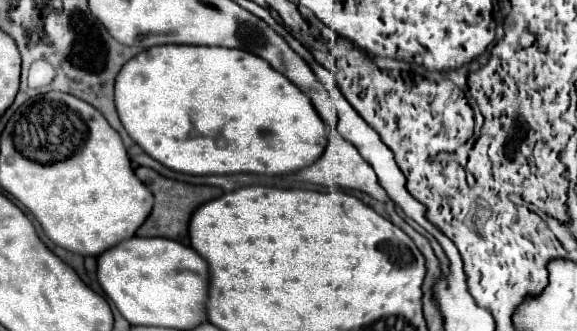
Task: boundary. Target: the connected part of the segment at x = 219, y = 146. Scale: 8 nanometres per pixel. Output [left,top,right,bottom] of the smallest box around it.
[116,45,326,175]

